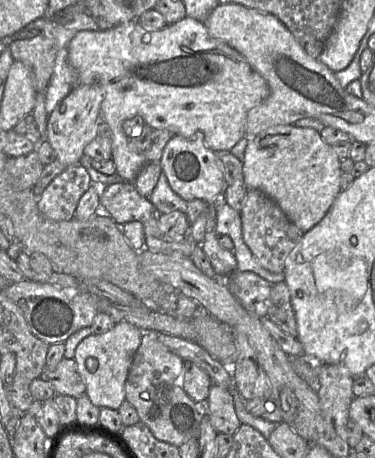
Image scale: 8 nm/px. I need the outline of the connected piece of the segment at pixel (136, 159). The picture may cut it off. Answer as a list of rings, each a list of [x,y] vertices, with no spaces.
[[[188,16],[157,31],[147,30],[138,20],[117,25],[110,30],[83,30],[78,32],[70,41],[68,55],[69,63],[77,76],[76,85],[98,85],[104,90],[104,99],[100,109],[100,119],[109,125],[112,132],[112,159],[116,165],[116,173],[128,183],[134,183],[140,171],[148,164],[148,161],[143,152],[137,152],[130,148],[129,137],[123,130],[123,123],[125,120],[139,115],[143,118],[145,123],[153,129],[166,129],[174,135],[202,139],[204,144],[215,152],[227,152],[231,151],[233,146],[245,137],[245,125],[248,112],[262,103],[269,95],[267,82],[249,64],[242,54],[226,42],[211,37],[204,22]]]

